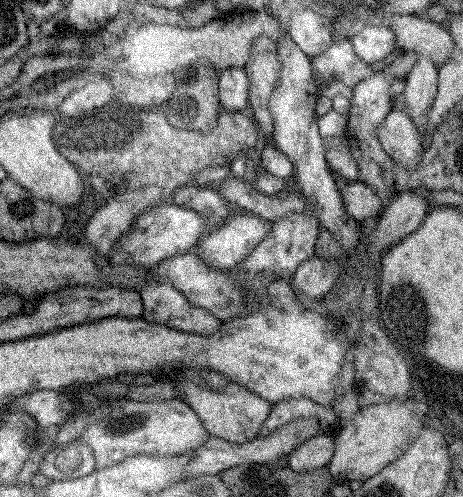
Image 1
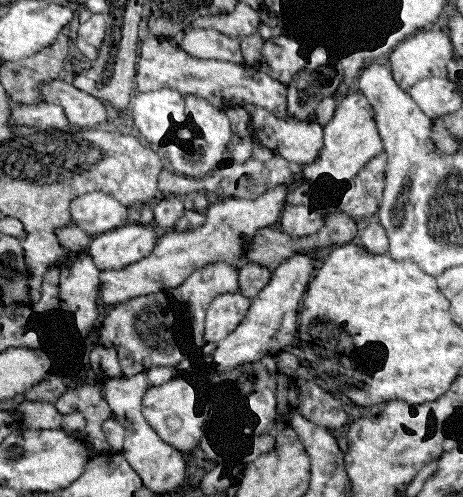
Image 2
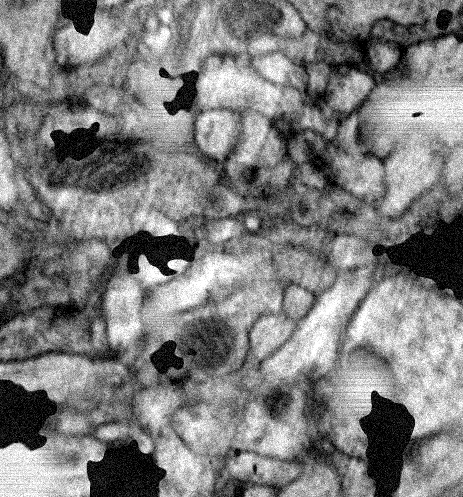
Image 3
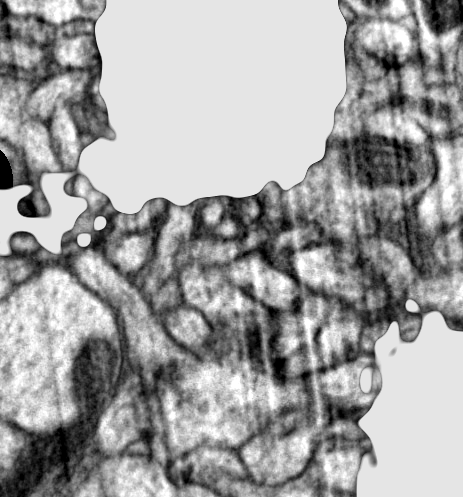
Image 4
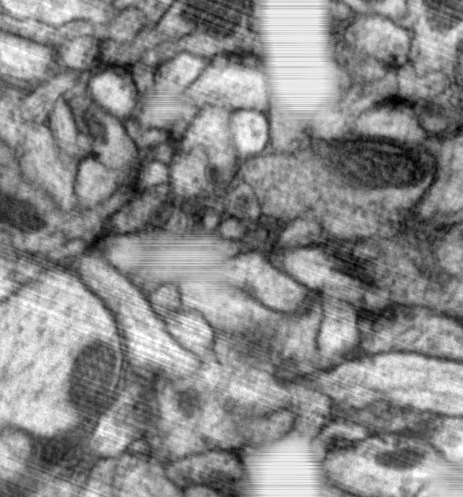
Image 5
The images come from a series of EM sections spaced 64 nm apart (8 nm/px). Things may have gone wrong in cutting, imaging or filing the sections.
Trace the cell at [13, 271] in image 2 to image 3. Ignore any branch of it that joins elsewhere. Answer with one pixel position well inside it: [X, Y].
[52, 261]

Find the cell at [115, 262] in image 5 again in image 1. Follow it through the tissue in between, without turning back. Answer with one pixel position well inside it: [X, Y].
[360, 203]

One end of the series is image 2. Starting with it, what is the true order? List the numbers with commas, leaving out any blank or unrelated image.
2, 3, 5, 4, 1

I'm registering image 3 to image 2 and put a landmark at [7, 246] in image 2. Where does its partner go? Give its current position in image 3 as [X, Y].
[56, 252]

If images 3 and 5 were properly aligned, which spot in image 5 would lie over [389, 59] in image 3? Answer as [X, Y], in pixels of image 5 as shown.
[73, 59]

